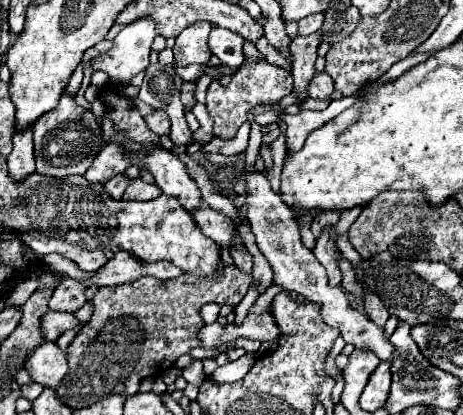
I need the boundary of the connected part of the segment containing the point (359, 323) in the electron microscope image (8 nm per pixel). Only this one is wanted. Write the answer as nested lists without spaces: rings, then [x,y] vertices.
[[[262,173],[244,175],[250,199],[248,199],[248,221],[252,225],[252,233],[256,237],[256,243],[260,251],[266,255],[268,263],[274,269],[274,283],[282,285],[286,291],[296,291],[298,295],[304,295],[312,303],[322,305],[322,317],[326,323],[336,327],[346,343],[352,343],[356,349],[370,349],[374,351],[382,361],[392,361],[394,347],[384,337],[384,329],[374,325],[366,315],[358,313],[350,307],[346,293],[340,287],[330,287],[326,269],[316,261],[314,253],[304,247],[298,231],[298,223],[290,211],[290,207],[270,189],[268,179]]]

